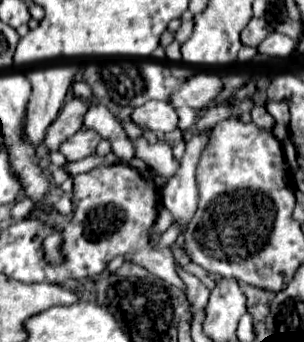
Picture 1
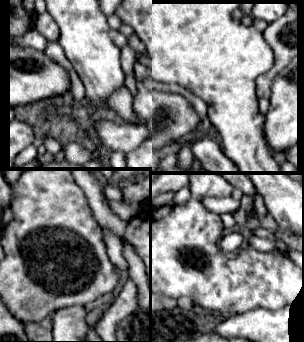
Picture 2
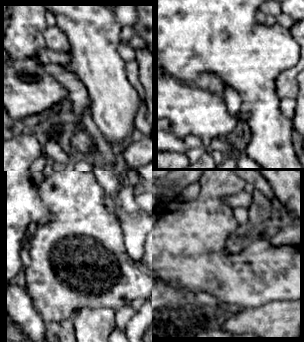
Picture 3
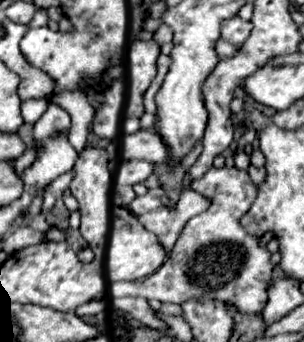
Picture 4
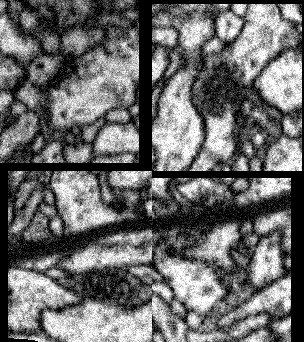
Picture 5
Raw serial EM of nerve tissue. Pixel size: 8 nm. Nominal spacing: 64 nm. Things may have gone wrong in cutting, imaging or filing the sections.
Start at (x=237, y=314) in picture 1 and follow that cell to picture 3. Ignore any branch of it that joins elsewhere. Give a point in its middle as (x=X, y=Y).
(x=92, y=326)

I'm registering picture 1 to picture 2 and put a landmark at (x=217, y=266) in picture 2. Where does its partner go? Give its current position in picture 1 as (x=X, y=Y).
(x=78, y=232)

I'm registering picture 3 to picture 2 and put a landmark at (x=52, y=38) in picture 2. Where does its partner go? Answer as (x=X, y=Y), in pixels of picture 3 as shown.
(x=60, y=53)

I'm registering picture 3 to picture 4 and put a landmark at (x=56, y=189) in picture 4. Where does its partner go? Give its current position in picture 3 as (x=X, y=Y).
(x=262, y=184)

